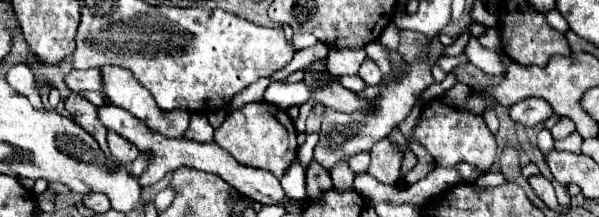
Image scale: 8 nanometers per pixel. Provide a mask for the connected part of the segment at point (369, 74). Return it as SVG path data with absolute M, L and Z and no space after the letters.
M361 67L359 69L359 77L363 79L363 81L367 81L369 85L377 85L379 81L381 81L381 71L379 71L379 67Z

